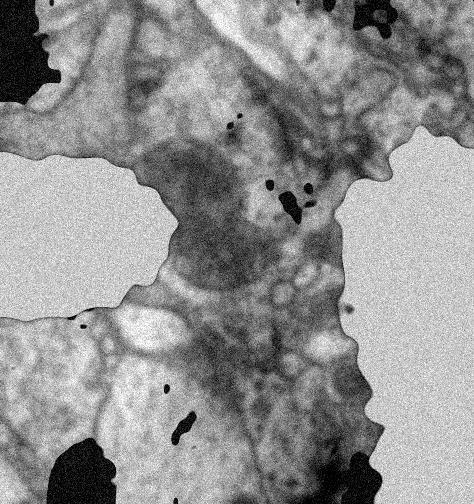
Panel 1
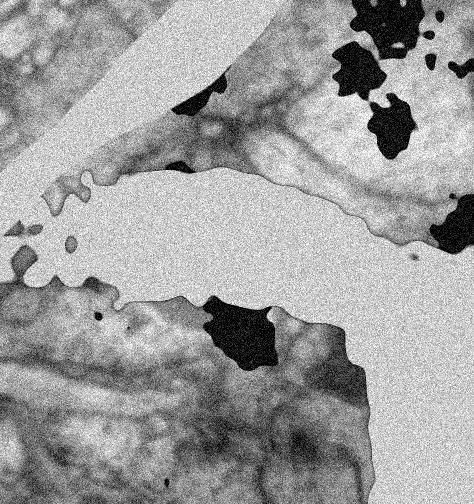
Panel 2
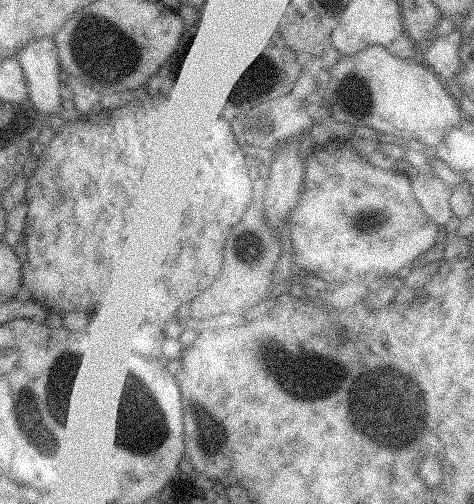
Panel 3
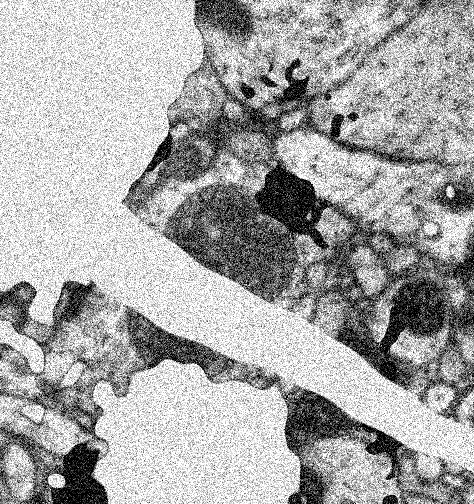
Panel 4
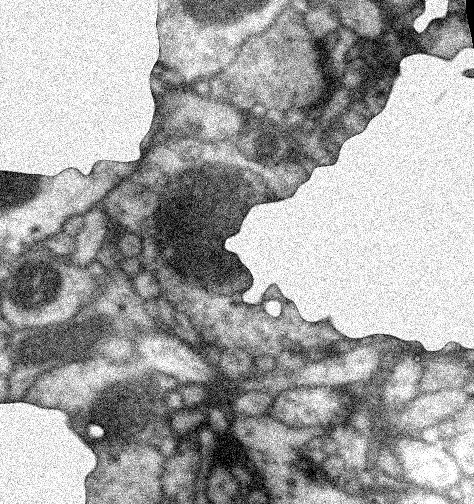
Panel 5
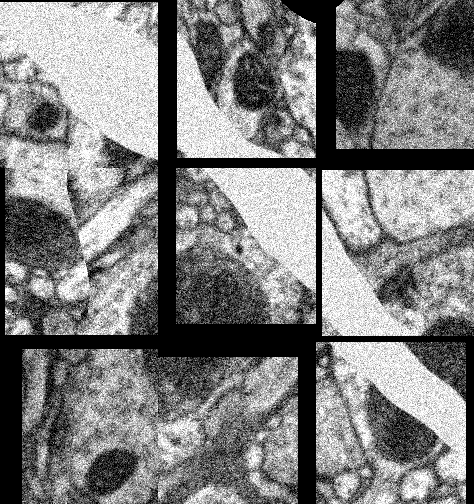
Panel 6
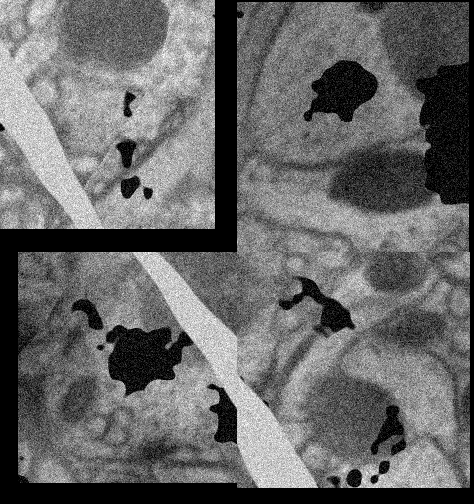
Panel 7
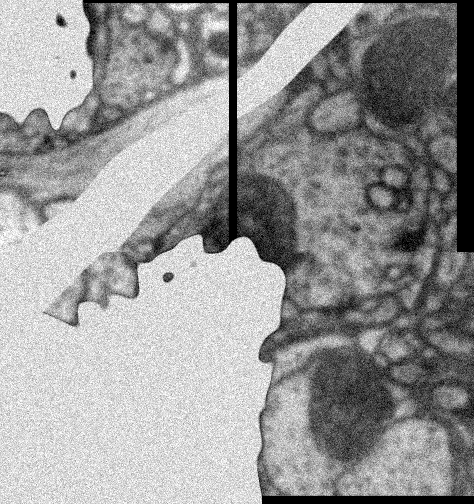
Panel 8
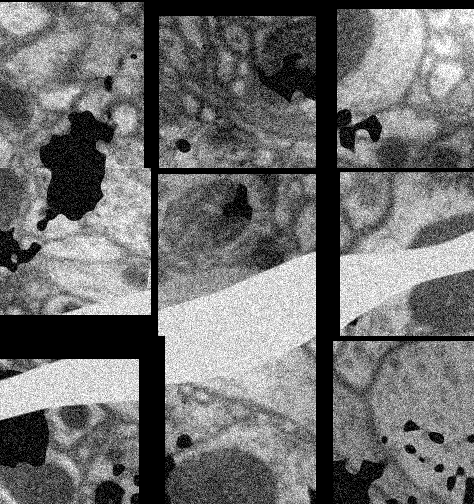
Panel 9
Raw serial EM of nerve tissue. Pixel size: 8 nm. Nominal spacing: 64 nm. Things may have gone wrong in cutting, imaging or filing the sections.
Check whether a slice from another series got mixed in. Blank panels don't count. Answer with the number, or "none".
3

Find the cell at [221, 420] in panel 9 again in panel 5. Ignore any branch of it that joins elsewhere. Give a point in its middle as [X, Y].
[287, 69]

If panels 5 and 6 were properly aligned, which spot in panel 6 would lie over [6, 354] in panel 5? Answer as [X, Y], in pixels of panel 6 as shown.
[212, 14]

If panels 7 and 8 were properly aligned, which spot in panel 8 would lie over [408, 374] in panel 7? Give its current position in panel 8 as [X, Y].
[288, 446]

